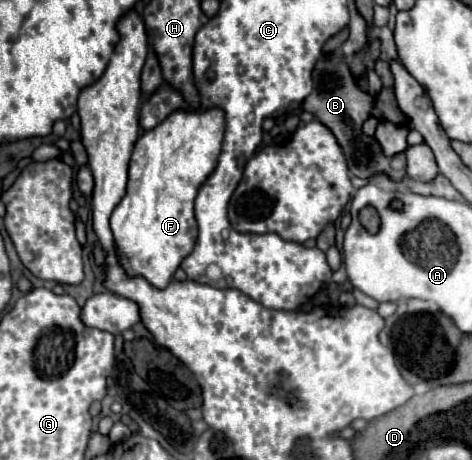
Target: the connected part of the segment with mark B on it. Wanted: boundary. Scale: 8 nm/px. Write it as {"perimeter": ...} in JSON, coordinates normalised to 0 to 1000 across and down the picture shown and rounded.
{"perimeter":[[[714,104],[701,117],[684,117],[676,135],[667,139],[659,170],[663,170],[663,200],[646,213],[646,239],[667,248],[667,257],[706,287],[706,296],[714,300],[735,343],[735,361],[744,378],[756,387],[778,387],[778,391],[794,387],[799,378],[816,378],[824,391],[850,396],[858,383],[858,361],[862,361],[854,330],[824,343],[811,335],[794,296],[769,291],[769,265],[778,261],[786,243],[790,213],[756,187],[752,165],[744,161],[722,109]]]}

